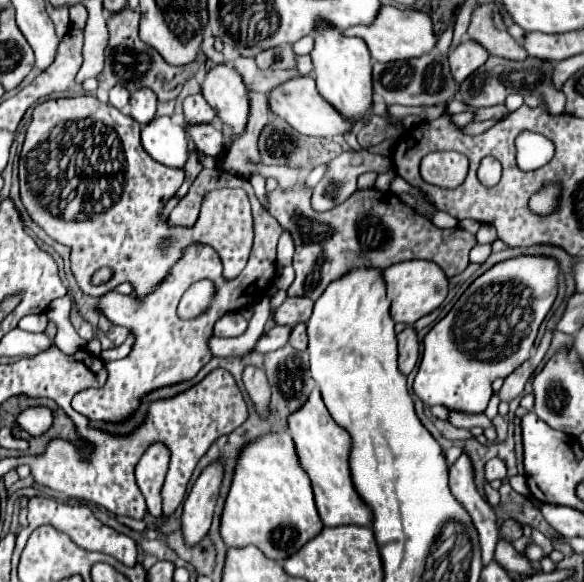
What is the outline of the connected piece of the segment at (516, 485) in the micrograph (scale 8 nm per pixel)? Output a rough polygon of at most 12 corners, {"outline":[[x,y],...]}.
{"outline":[[524,475],[510,477],[509,484],[525,497],[531,493]]}

